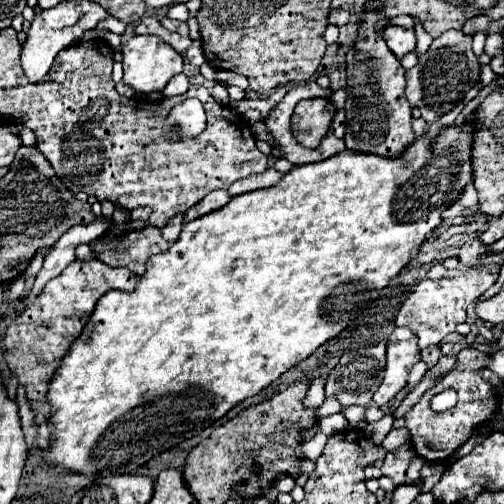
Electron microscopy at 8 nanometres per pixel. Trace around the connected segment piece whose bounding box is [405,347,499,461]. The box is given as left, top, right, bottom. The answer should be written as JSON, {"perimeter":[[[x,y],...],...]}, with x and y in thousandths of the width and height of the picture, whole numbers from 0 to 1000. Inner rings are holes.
{"perimeter":[[[931,688],[915,692],[907,728],[899,736],[891,736],[883,748],[875,748],[851,776],[843,776],[839,788],[808,815],[808,823],[804,823],[808,843],[804,847],[815,859],[815,879],[819,879],[823,895],[839,911],[851,911],[851,915],[891,911],[903,899],[903,891],[911,891],[938,863],[938,855],[950,843],[958,843],[982,827],[982,819],[990,815],[990,780],[970,756],[962,756],[946,740],[950,732],[962,732],[962,728],[966,728],[962,700],[931,692]],[[883,772],[907,776],[907,804],[883,819],[863,819],[855,812],[855,792]]]}

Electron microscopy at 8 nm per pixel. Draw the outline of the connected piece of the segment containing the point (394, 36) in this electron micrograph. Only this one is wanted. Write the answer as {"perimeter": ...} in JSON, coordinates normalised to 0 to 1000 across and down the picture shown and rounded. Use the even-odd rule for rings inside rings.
{"perimeter":[[[768,54],[760,62],[760,73],[768,81],[768,93],[784,105],[788,117],[800,117],[808,105],[823,101],[827,93],[827,73],[823,58],[804,58],[804,54]]]}

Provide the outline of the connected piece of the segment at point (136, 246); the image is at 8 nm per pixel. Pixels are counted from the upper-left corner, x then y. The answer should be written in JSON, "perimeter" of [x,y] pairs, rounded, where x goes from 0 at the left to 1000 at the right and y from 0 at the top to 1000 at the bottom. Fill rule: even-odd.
{"perimeter":[[[248,438],[248,442],[228,442],[224,450],[216,450],[212,462],[185,482],[185,506],[220,530],[252,530],[268,546],[280,546],[288,518],[304,502],[319,498],[323,490],[331,490],[331,478],[319,470],[319,458],[308,446],[300,446],[296,438]]]}

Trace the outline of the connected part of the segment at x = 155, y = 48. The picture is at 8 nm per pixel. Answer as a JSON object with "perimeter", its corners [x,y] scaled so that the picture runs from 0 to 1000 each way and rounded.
{"perimeter":[[[268,69],[244,89],[244,165],[276,185],[319,181],[339,153],[363,141],[363,109],[308,69]]]}

